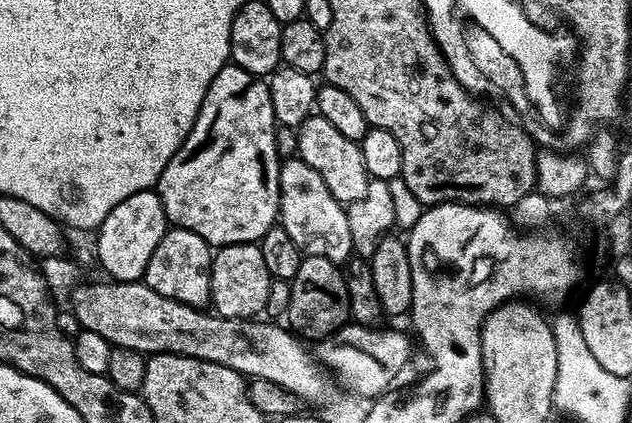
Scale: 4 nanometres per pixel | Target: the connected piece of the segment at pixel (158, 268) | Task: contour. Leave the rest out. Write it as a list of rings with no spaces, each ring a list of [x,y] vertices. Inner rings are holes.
[[[171,226],[148,261],[144,282],[166,299],[174,299],[189,307],[206,309],[211,306],[210,270],[213,260],[214,251],[199,235],[183,227]]]

